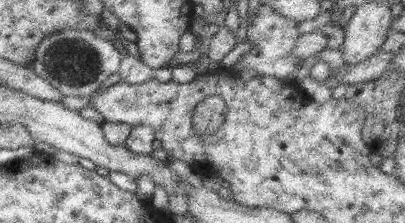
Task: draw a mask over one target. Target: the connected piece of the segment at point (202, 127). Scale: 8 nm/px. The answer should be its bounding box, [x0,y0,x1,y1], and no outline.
[191,95,226,136]

